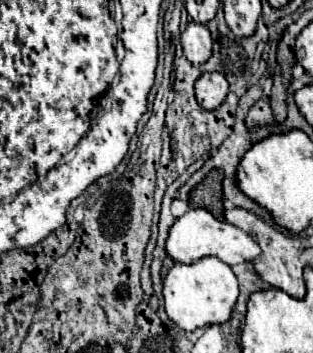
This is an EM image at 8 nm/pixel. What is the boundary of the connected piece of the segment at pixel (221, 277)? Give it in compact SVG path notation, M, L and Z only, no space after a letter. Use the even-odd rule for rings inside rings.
M205 257L197 263L175 263L163 279L163 299L169 319L185 329L193 331L197 327L207 327L215 323L225 323L237 301L239 287L237 279L227 263L217 257Z

